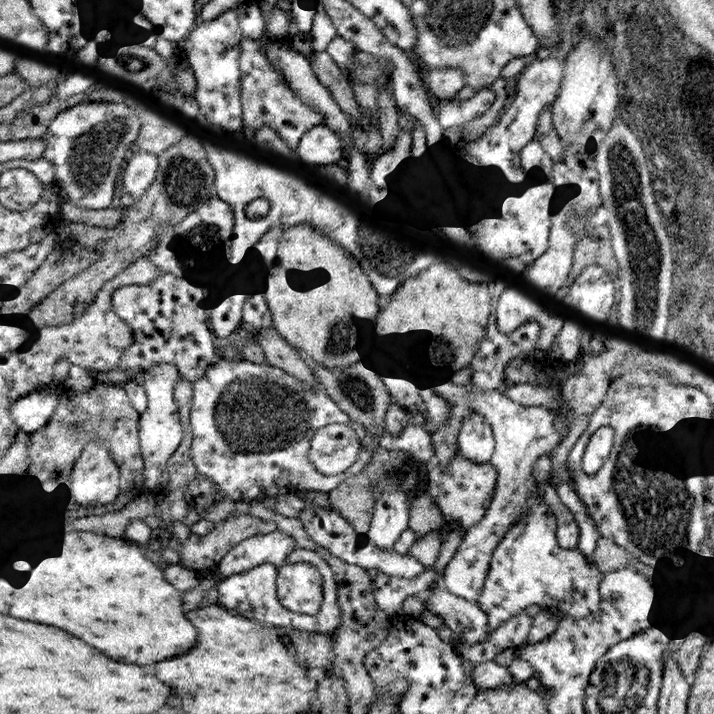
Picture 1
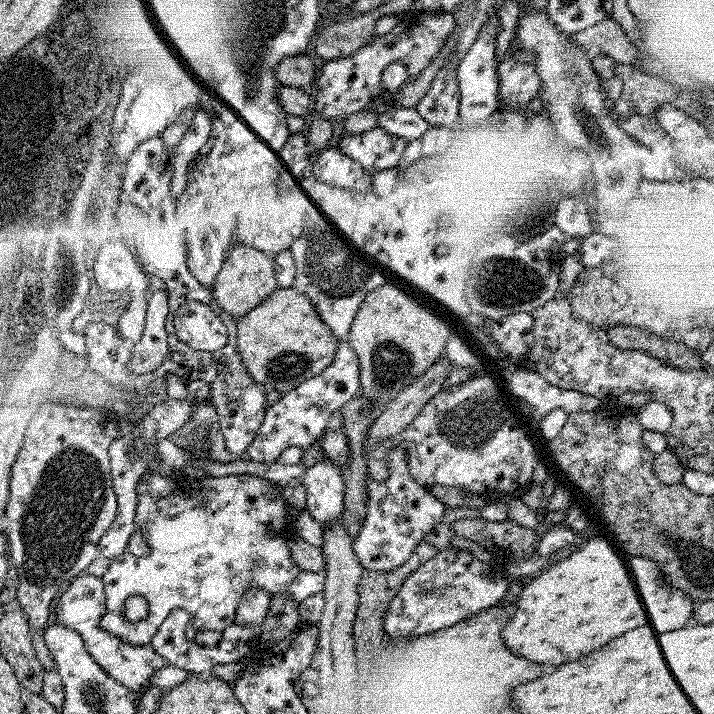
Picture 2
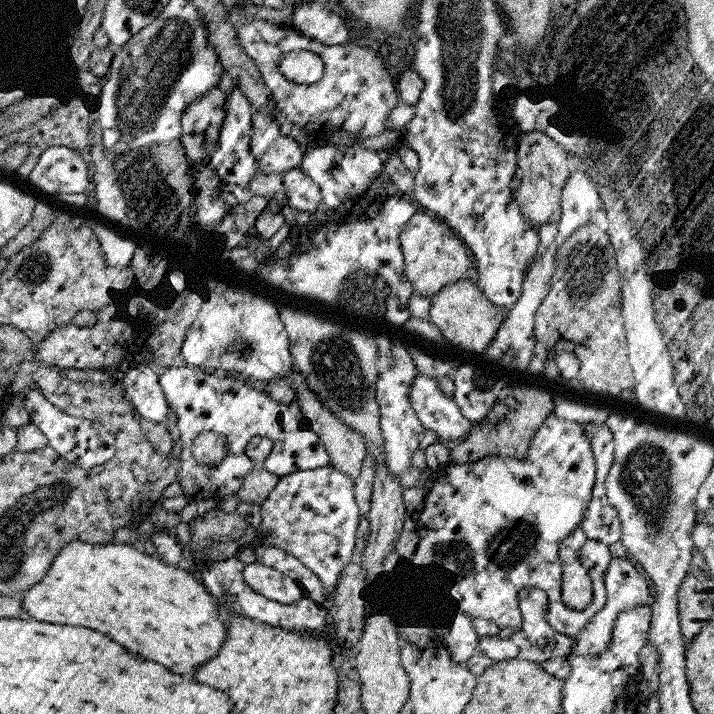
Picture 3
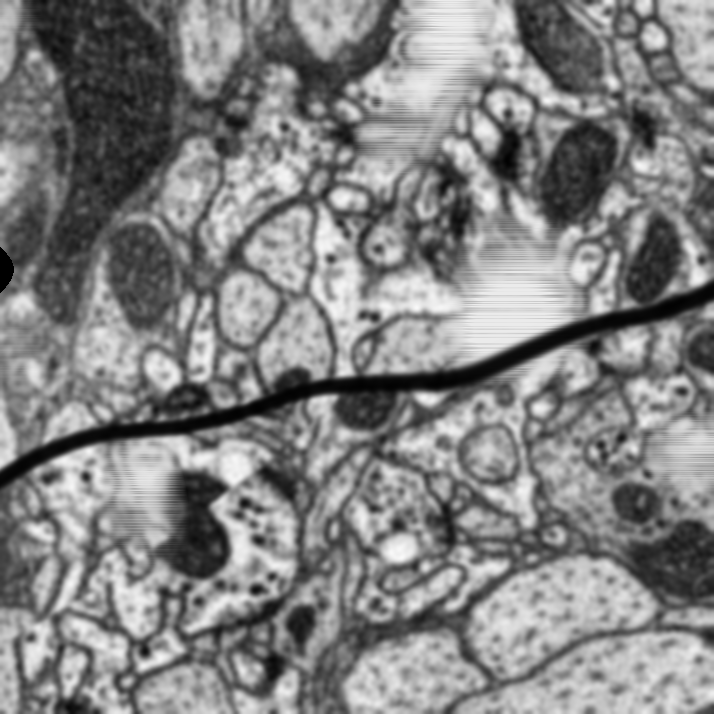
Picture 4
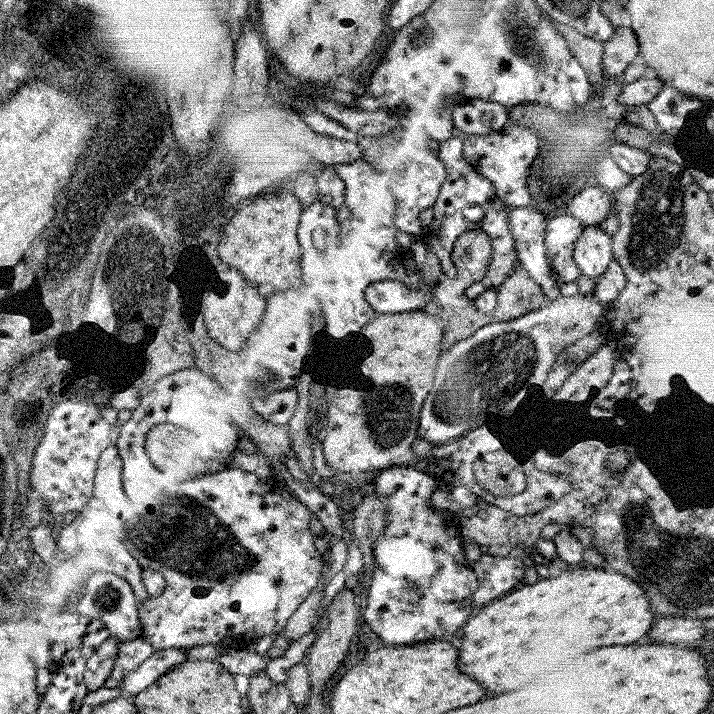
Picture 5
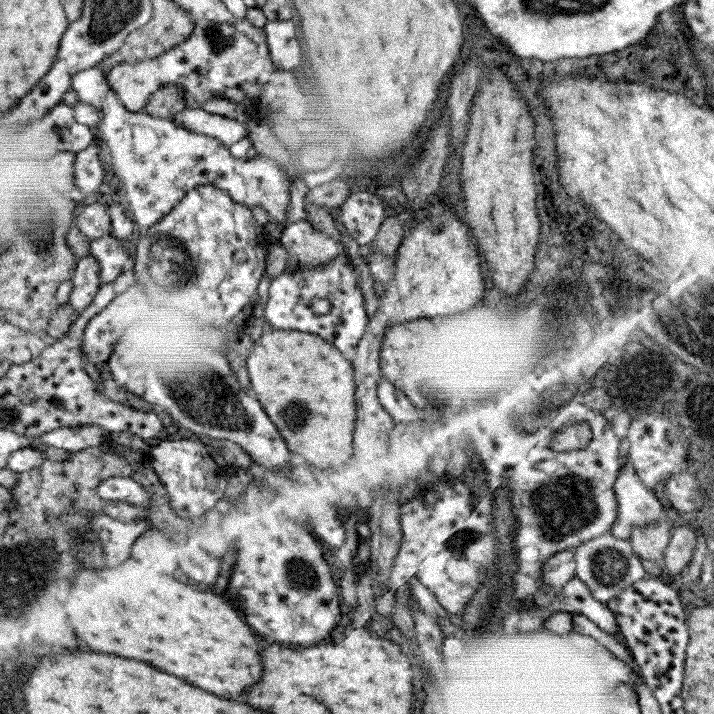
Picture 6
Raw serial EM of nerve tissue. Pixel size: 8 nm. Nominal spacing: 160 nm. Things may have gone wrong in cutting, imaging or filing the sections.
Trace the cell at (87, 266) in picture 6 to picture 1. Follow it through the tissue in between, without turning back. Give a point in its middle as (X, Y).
(141, 171)

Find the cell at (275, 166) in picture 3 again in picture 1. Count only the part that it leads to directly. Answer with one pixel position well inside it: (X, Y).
(319, 146)

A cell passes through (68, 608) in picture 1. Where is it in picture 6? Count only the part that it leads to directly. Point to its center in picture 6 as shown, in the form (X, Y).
(151, 619)

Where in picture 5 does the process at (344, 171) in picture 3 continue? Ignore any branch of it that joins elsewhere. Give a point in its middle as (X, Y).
(367, 187)

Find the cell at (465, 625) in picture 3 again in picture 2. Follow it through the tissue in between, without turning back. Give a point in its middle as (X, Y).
(252, 610)

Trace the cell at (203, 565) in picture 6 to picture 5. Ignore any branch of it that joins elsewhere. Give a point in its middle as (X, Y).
(495, 576)

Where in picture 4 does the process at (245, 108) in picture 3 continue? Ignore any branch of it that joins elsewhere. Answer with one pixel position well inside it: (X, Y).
(487, 137)

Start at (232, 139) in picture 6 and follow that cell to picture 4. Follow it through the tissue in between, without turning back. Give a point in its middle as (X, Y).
(512, 111)

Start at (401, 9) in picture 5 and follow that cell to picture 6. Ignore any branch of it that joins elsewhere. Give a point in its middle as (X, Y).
(282, 36)

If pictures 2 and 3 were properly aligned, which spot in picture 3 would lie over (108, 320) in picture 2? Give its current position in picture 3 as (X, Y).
(594, 348)

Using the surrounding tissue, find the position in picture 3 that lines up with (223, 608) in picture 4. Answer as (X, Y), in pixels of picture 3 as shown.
(478, 602)

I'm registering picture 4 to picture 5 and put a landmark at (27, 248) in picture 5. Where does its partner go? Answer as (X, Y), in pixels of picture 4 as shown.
(37, 258)

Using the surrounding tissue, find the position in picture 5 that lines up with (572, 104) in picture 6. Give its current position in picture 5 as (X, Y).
(126, 80)

